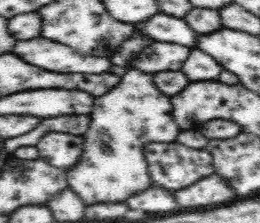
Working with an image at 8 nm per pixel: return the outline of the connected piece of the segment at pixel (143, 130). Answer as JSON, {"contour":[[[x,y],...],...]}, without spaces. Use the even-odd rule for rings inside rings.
{"contour":[[[128,70],[126,78],[108,94],[96,98],[94,106],[96,108],[90,114],[92,122],[88,134],[84,136],[84,152],[78,160],[80,164],[74,164],[74,168],[66,172],[68,186],[84,200],[84,204],[124,202],[126,198],[152,186],[146,166],[148,162],[142,152],[144,146],[148,142],[176,142],[180,128],[172,118],[170,98],[152,84],[150,74],[138,70]]]}

